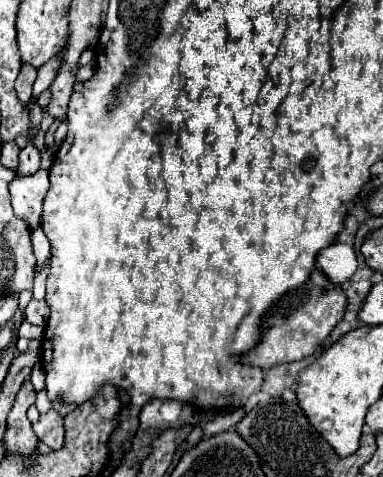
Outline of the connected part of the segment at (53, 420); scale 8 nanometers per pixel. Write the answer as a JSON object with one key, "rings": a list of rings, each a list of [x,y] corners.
{"rings":[[[48,410],[40,414],[40,420],[34,424],[34,432],[40,442],[52,446],[54,442],[64,442],[64,420],[58,410]]]}

